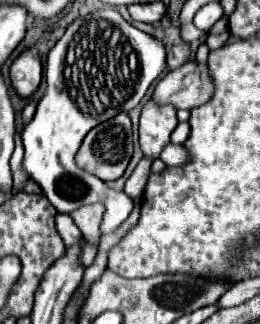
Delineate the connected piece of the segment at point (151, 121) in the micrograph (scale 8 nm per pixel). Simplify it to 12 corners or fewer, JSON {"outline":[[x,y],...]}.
{"outline":[[146,102],[140,148],[160,158],[176,124],[176,108]]}

